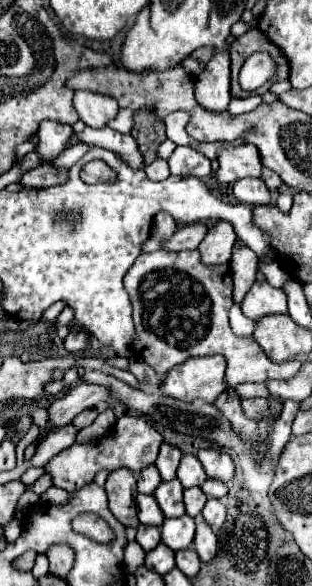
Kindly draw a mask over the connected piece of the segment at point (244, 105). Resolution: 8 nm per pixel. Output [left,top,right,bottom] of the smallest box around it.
[227,95,261,117]

